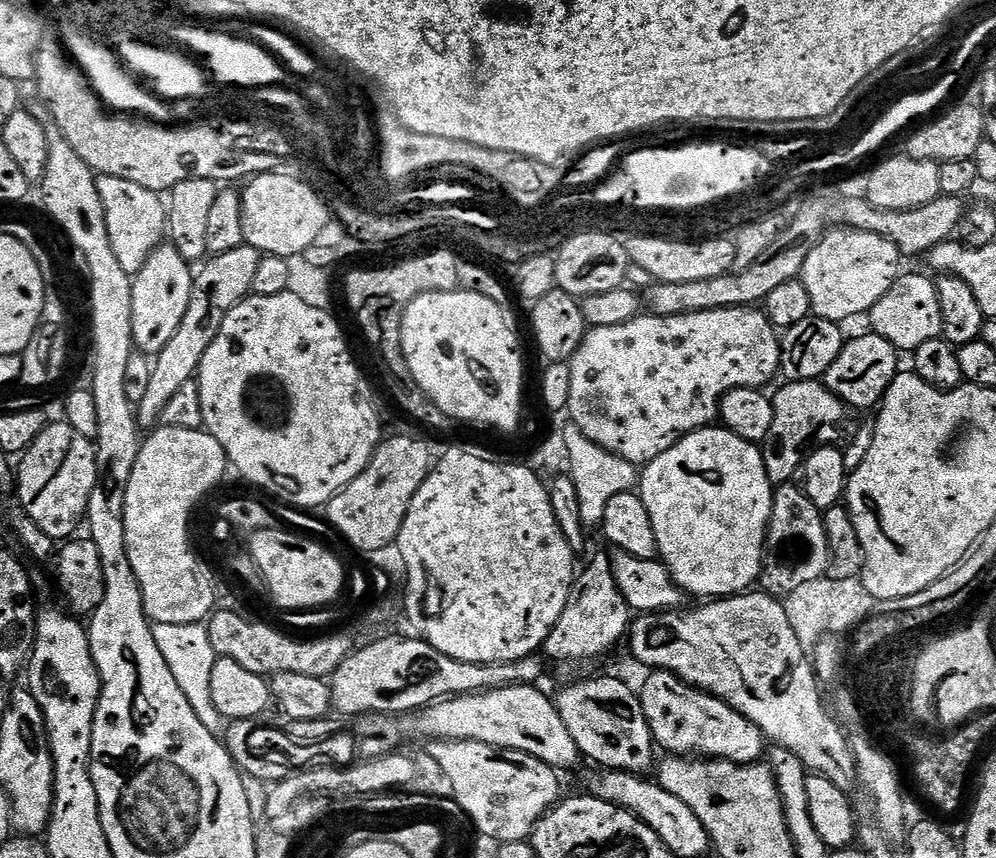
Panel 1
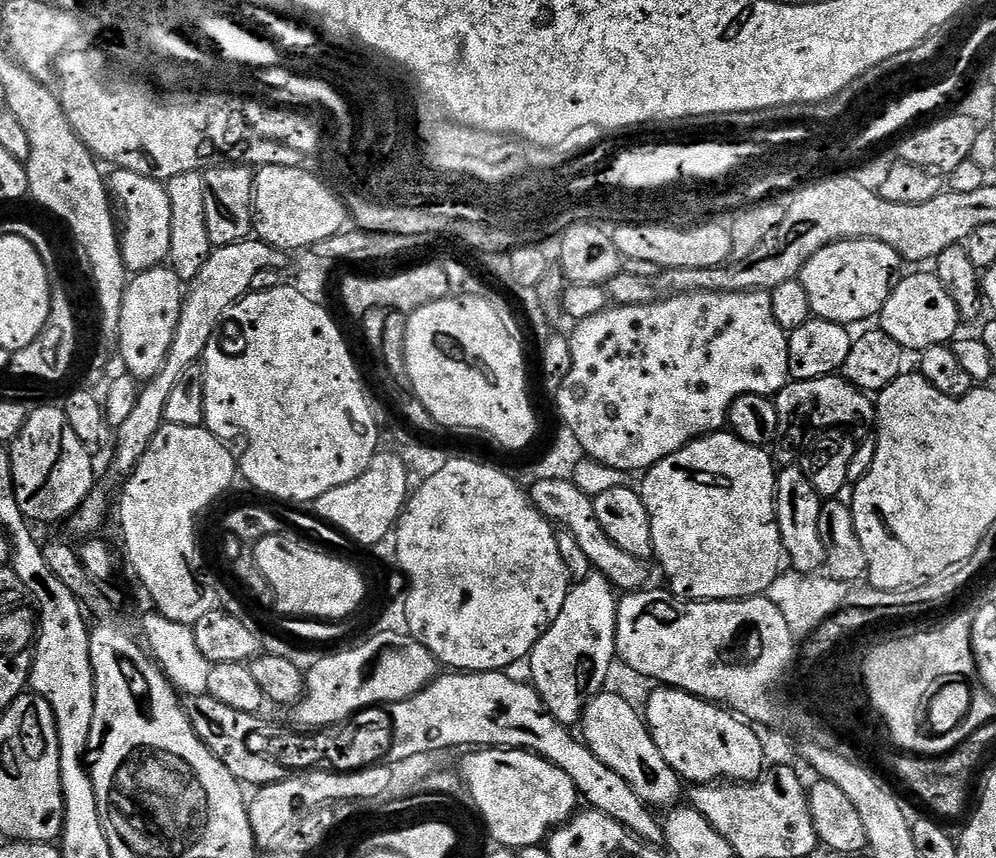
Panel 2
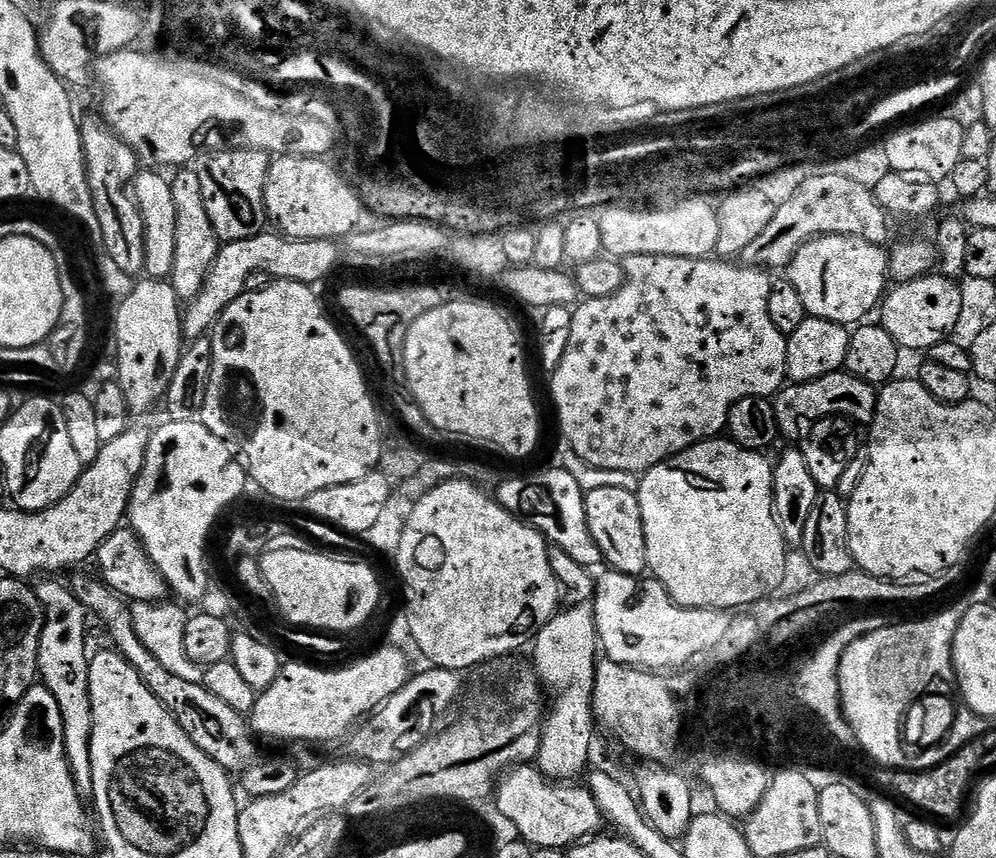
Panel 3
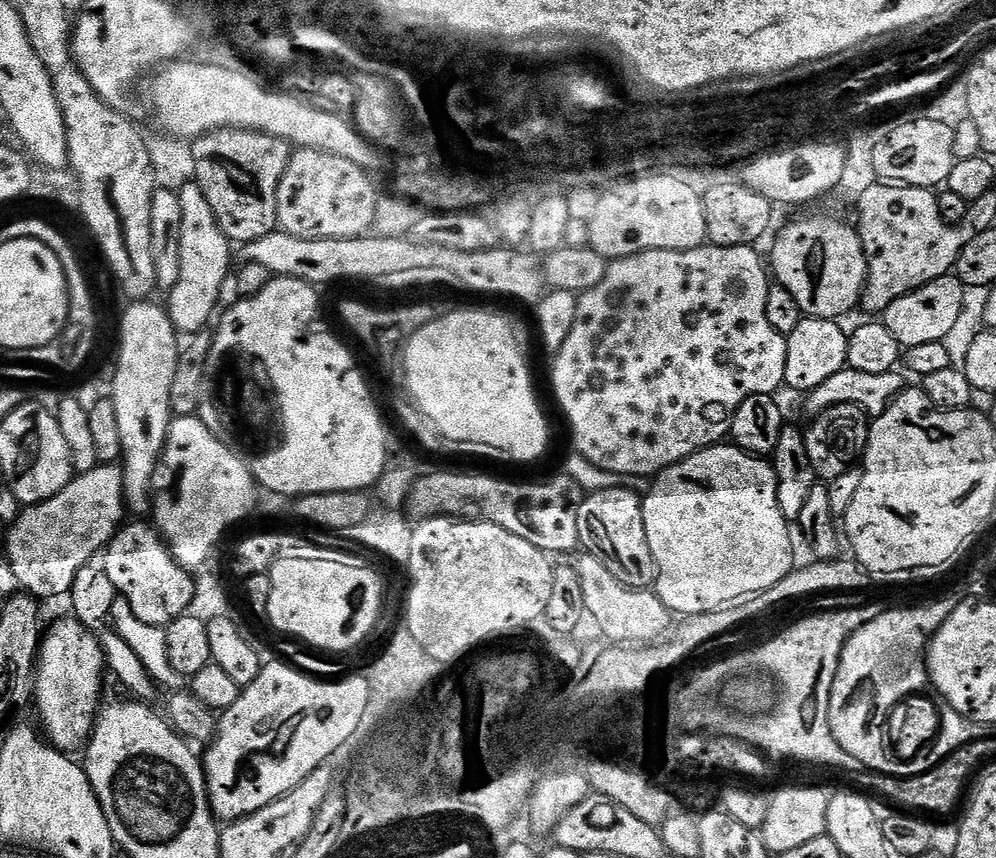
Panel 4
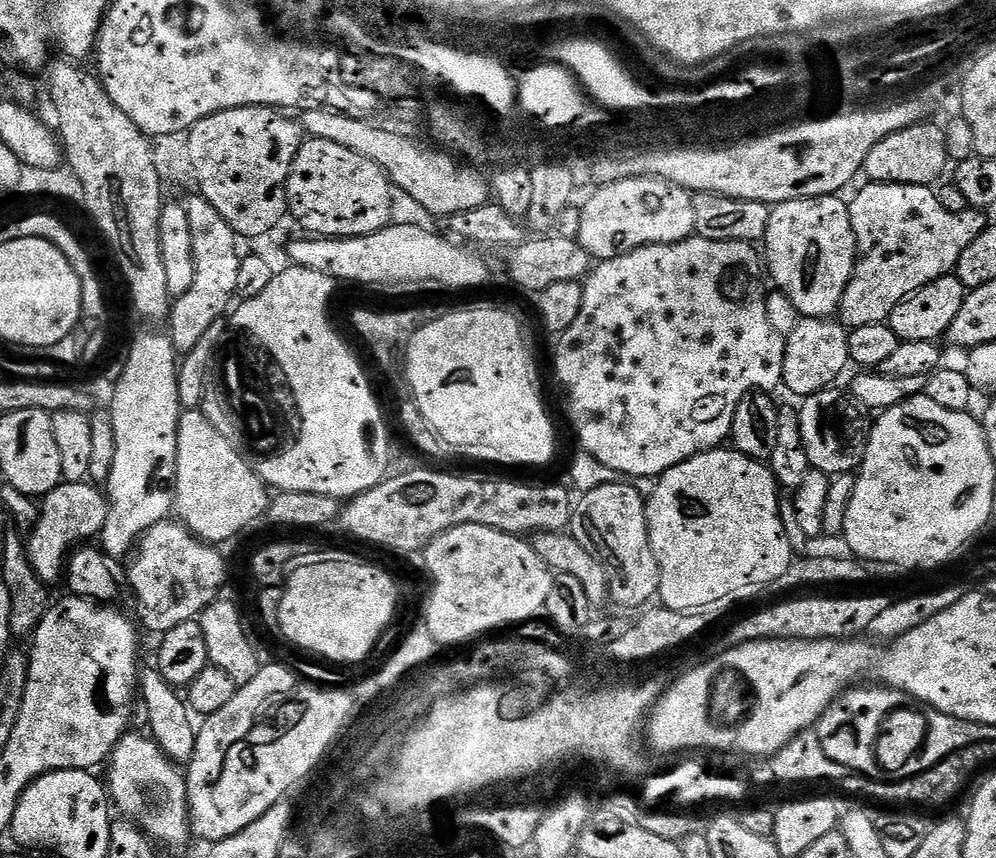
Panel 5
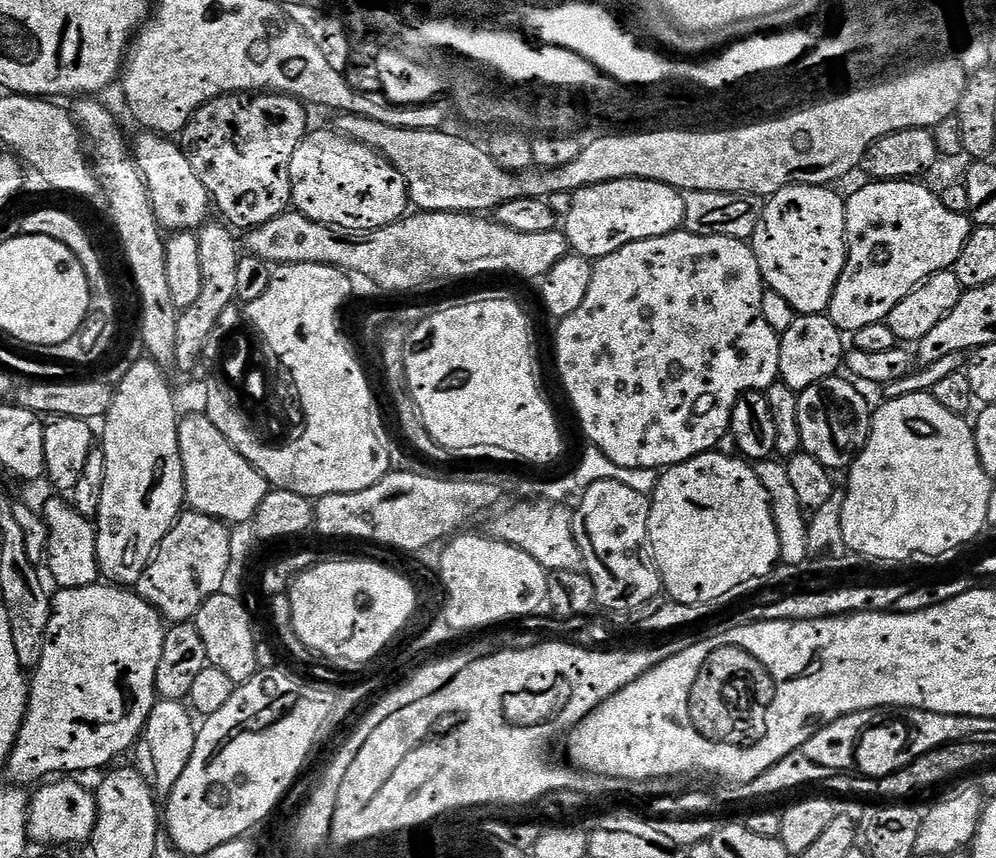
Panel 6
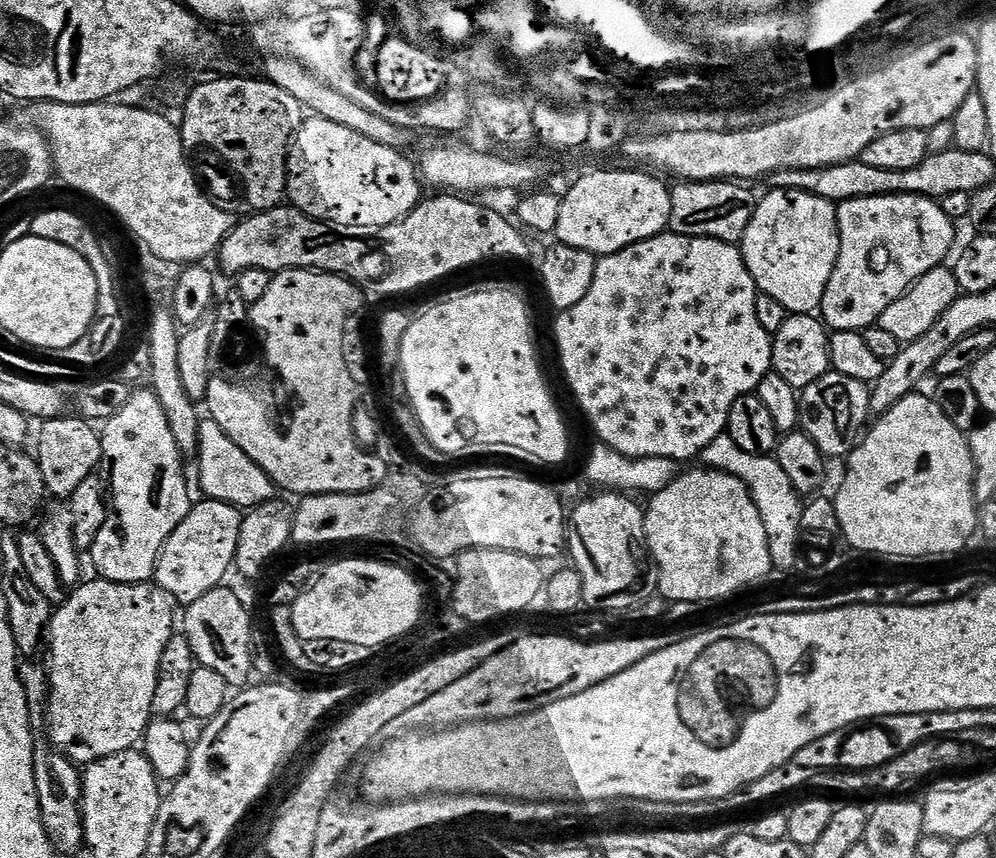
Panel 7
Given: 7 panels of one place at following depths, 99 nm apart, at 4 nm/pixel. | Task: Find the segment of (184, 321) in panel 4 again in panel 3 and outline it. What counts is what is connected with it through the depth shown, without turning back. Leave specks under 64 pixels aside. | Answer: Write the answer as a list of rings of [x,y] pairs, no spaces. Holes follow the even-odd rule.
[[[185,166],[171,177],[171,196],[174,197],[176,210],[176,238],[174,245],[174,270],[170,283],[174,294],[181,302],[198,298],[202,286],[206,282],[206,274],[210,274],[210,266],[214,266],[214,258],[218,258],[222,242],[214,230],[214,222],[210,222],[210,214],[206,214],[206,201],[202,198],[202,181],[198,178],[195,167]]]

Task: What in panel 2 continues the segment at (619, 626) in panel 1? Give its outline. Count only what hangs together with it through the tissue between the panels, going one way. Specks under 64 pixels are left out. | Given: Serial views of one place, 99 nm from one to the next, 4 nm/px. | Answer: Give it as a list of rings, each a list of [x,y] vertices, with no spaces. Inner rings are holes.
[[[588,574],[581,580],[584,580],[581,584],[573,583],[569,587],[558,618],[552,620],[526,660],[532,671],[530,683],[544,708],[565,726],[579,725],[584,707],[605,691],[607,684],[604,683],[612,672],[612,660],[617,659],[617,593],[612,583],[599,574]]]

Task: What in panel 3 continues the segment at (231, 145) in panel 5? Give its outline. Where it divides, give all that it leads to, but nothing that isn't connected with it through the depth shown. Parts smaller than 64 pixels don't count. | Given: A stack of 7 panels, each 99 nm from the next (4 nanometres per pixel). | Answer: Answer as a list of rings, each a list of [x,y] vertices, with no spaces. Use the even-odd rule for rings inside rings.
[[[238,149],[209,153],[196,160],[194,167],[202,181],[202,198],[206,201],[206,214],[214,222],[214,230],[224,244],[254,238],[265,231],[269,223],[264,195],[270,156],[254,149]]]

